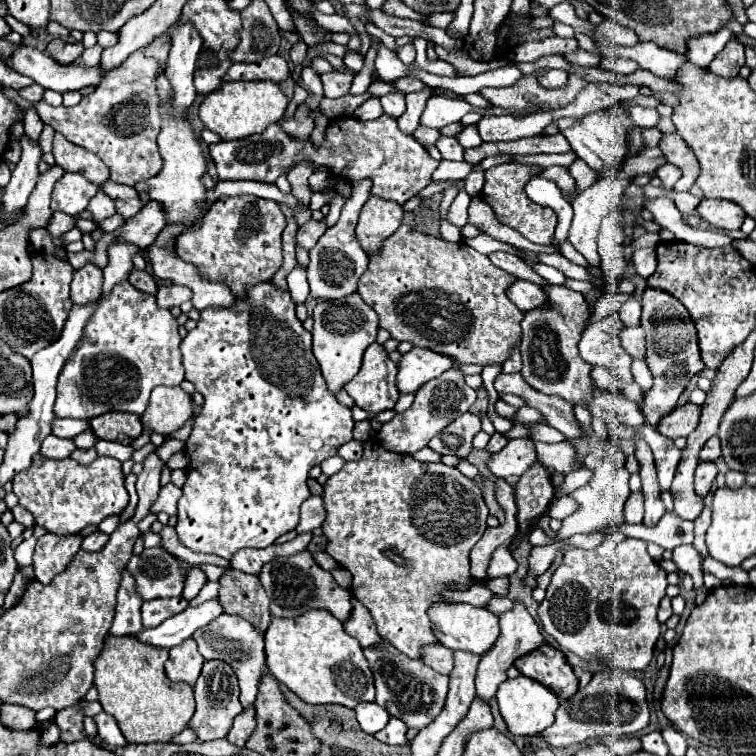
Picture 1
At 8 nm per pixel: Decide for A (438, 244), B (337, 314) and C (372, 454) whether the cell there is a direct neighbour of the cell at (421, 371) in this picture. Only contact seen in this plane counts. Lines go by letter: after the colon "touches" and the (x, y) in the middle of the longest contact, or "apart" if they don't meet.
A: touches (437, 352)
B: apart
C: apart

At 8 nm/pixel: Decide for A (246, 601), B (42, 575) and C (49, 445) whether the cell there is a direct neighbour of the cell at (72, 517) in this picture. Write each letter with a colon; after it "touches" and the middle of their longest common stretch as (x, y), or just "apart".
A: apart
B: touches (62, 535)
C: touches (52, 458)

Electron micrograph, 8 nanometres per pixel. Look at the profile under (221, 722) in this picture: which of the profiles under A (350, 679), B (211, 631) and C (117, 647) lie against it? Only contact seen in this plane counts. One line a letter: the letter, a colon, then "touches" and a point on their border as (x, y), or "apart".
A: apart
B: touches (235, 674)
C: touches (193, 694)

